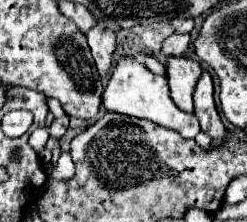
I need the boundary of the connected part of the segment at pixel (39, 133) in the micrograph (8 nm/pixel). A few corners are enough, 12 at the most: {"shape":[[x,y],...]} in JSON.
{"shape":[[39,127],[29,135],[29,145],[37,153],[45,149],[49,131]]}

